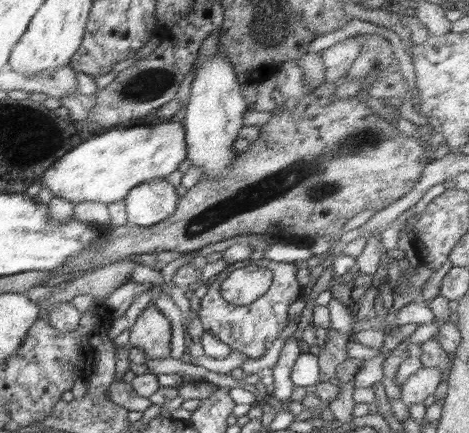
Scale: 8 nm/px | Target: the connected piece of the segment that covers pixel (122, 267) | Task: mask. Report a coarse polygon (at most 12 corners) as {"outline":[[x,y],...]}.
{"outline":[[135,261],[87,271],[45,301],[70,302],[81,295],[108,297],[130,280]]}

